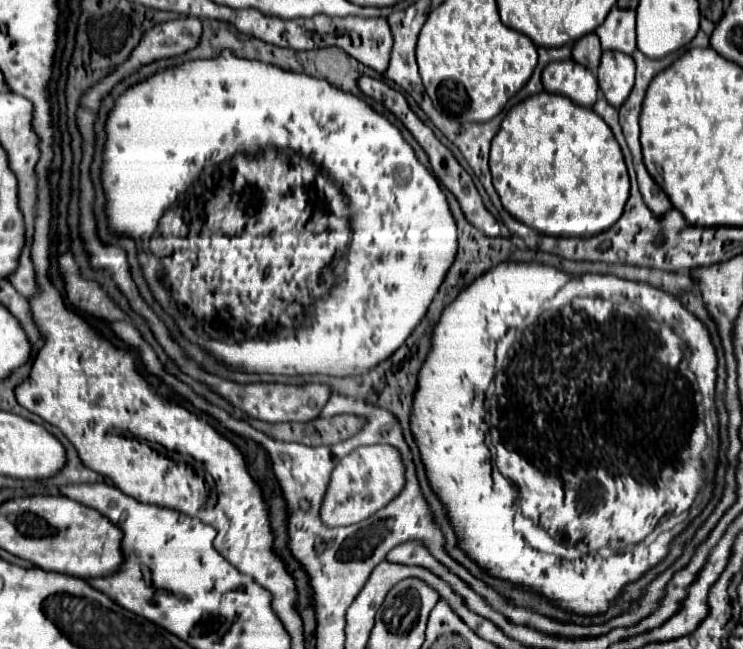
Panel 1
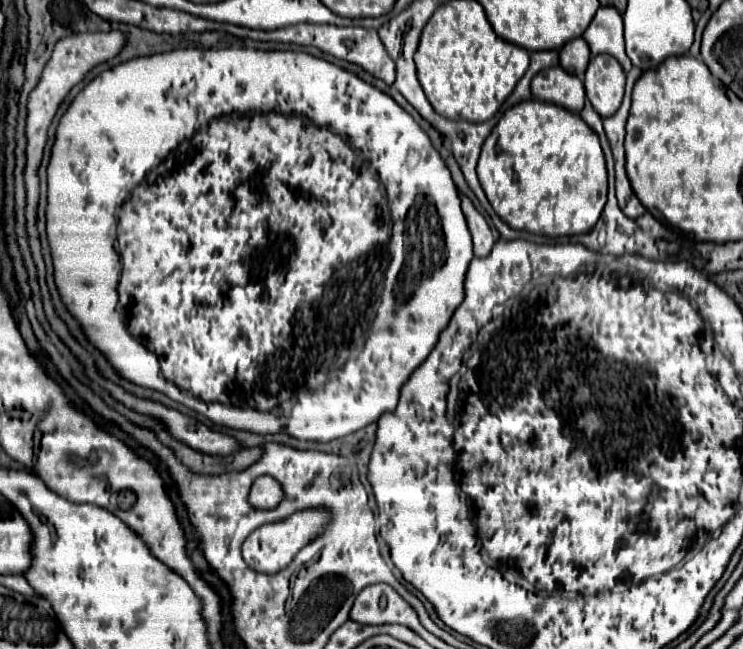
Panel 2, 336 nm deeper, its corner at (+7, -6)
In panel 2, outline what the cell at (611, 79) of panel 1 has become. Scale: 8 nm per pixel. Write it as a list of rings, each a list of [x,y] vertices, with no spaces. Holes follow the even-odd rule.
[[[609,54],[593,56],[585,71],[583,84],[595,112],[601,118],[607,118],[613,116],[613,112],[617,112],[621,106],[625,92],[625,70]]]

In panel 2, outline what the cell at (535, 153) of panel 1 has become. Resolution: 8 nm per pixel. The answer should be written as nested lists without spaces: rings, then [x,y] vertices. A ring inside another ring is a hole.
[[[539,100],[519,102],[501,116],[481,148],[477,176],[505,224],[541,236],[589,232],[607,200],[607,168],[597,134],[579,114]]]

